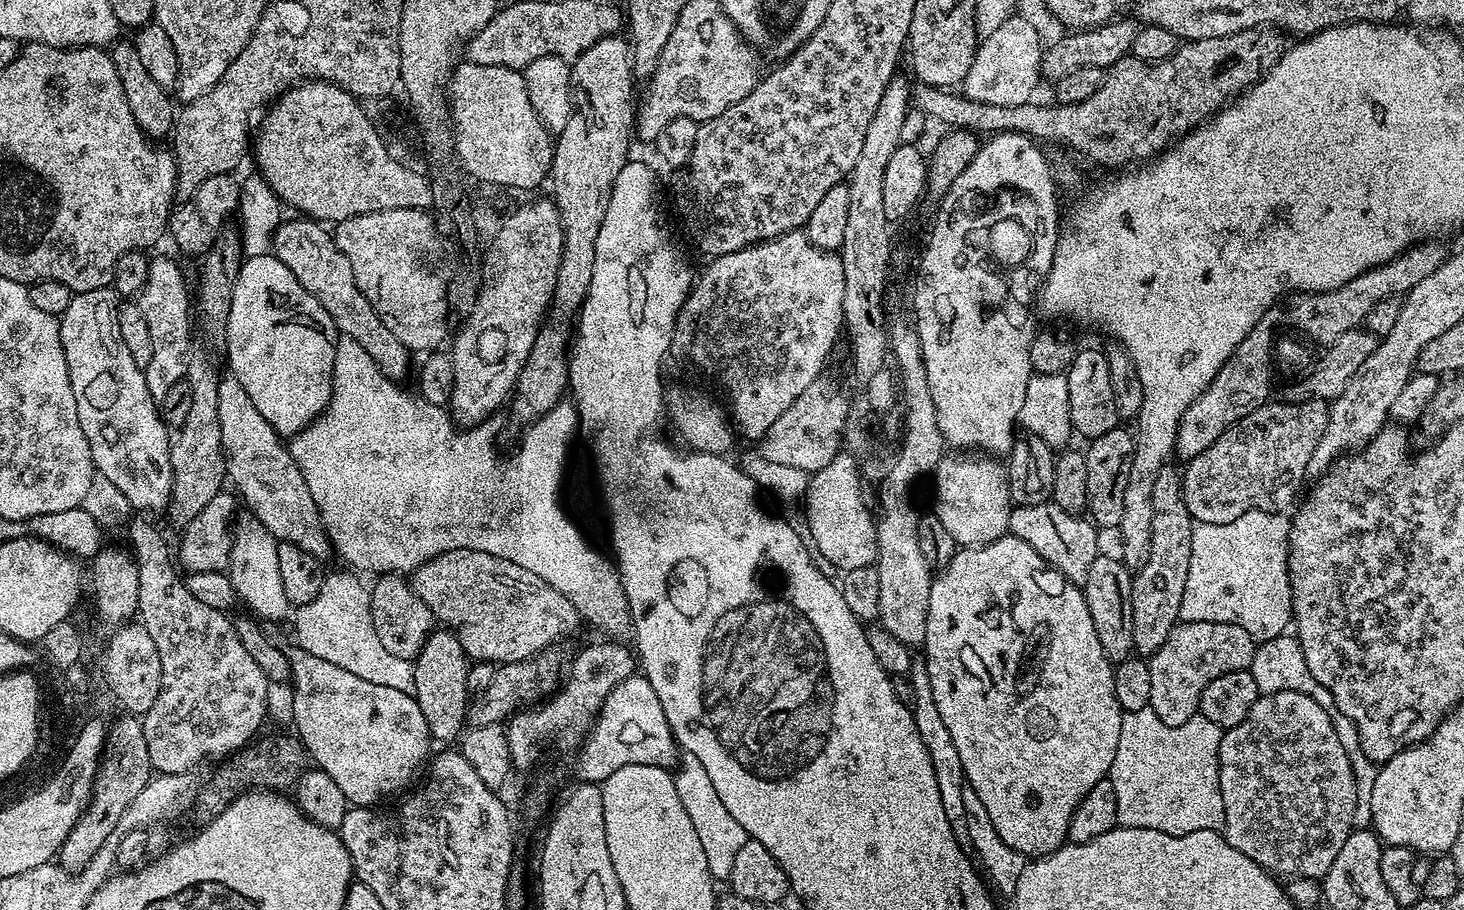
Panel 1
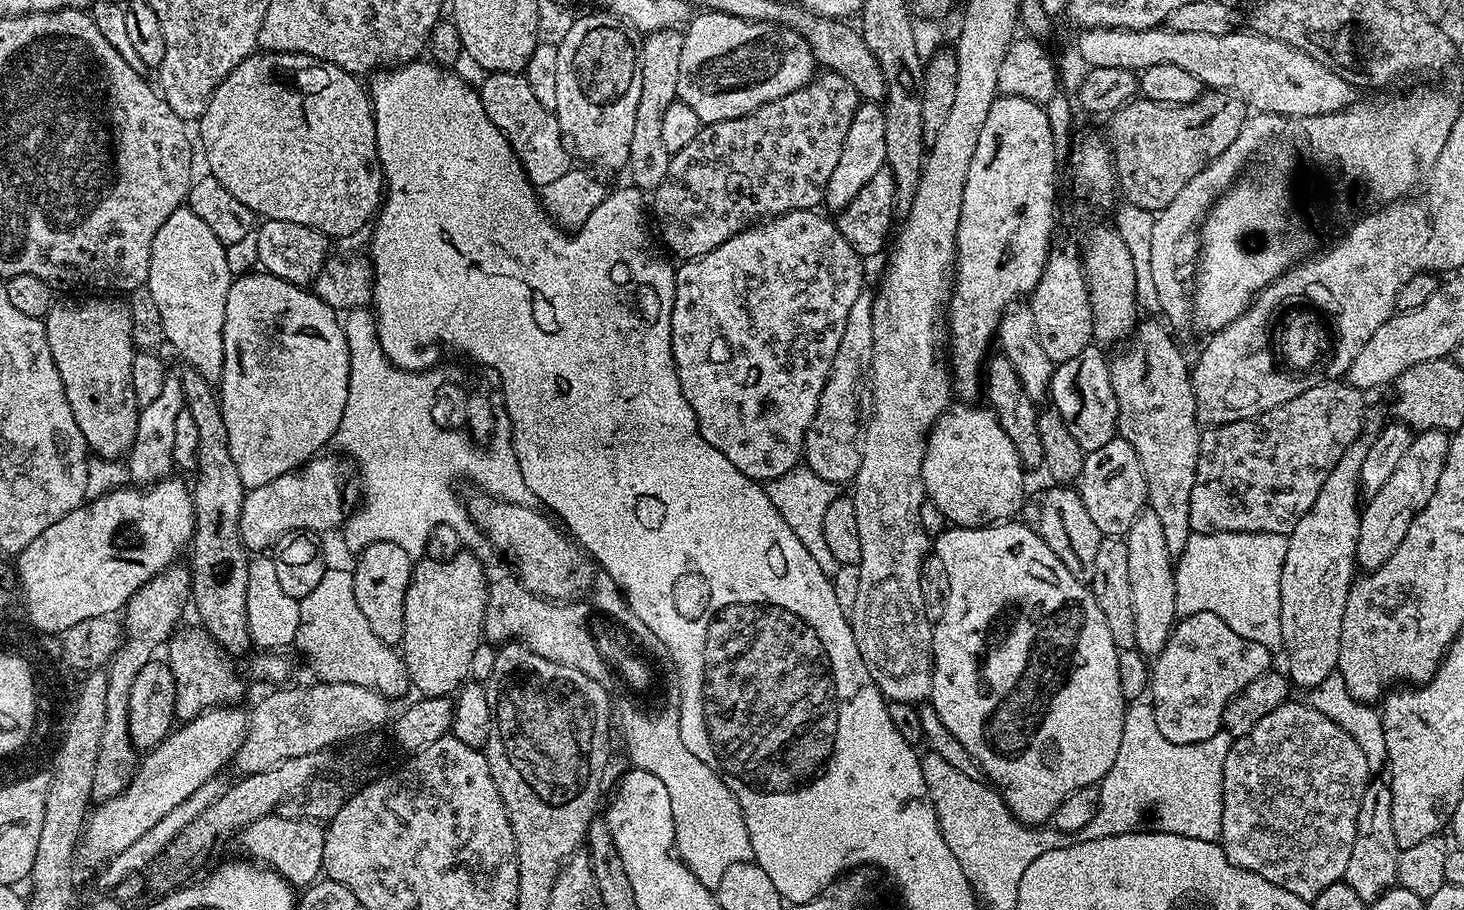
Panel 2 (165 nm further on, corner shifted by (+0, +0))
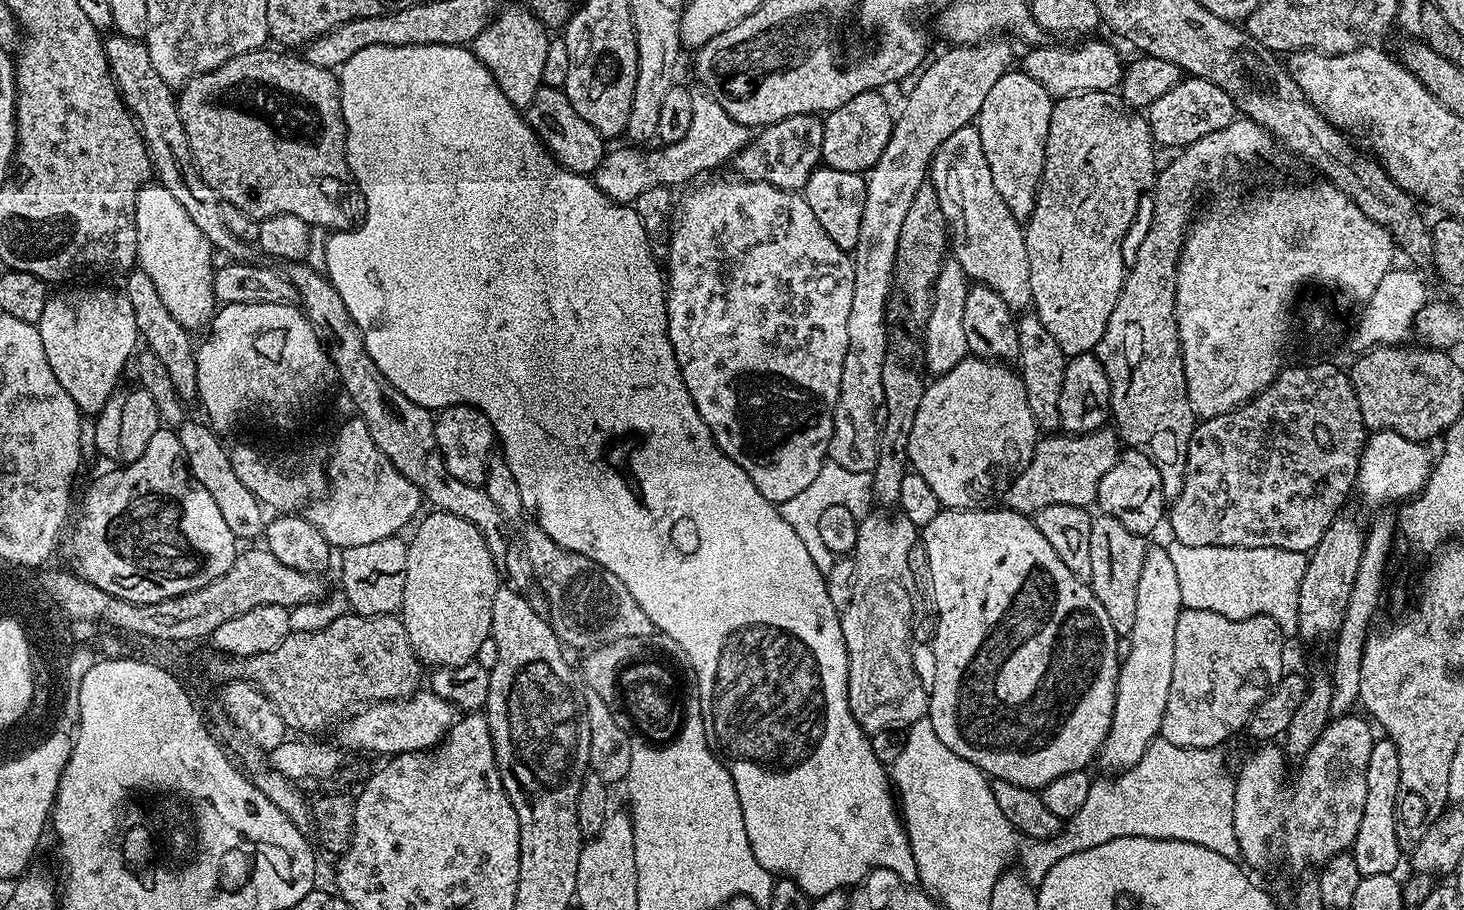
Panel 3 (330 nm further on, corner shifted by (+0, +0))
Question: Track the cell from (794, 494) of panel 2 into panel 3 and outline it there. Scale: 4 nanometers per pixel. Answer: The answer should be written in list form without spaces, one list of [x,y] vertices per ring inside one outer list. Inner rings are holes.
[[[825,462],[822,470],[818,470],[818,475],[814,477],[814,482],[806,486],[806,490],[778,505],[782,518],[786,518],[786,522],[794,526],[794,534],[798,534],[802,542],[806,542],[806,550],[810,550],[814,566],[818,566],[818,570],[822,573],[830,570],[834,559],[832,552],[826,550],[826,545],[822,543],[822,534],[818,534],[818,521],[822,518],[822,510],[827,510],[830,506],[846,506],[846,510],[850,510],[850,514],[854,514],[856,520],[865,520],[874,508],[872,473],[846,470],[846,466]]]

